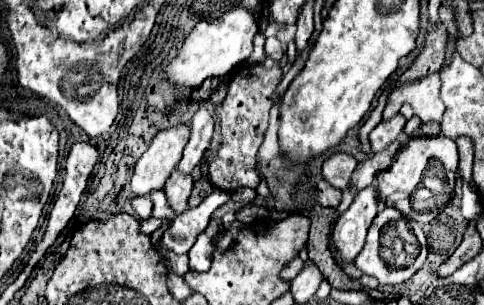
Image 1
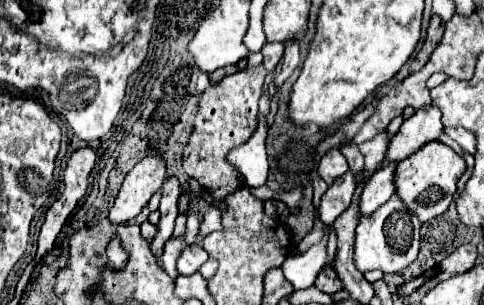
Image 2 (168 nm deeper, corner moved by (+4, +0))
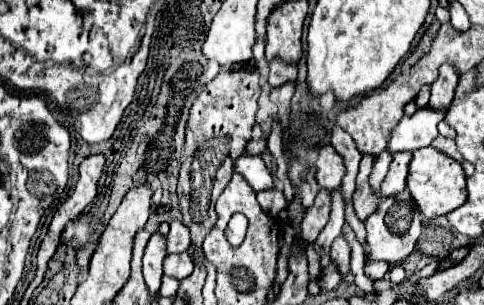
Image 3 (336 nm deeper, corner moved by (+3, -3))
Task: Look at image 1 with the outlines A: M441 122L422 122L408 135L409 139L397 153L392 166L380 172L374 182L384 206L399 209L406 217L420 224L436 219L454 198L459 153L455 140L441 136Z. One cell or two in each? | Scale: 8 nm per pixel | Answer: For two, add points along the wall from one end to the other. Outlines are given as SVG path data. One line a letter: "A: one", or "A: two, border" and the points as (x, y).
A: two, border (440, 136), (415, 136), (410, 139)

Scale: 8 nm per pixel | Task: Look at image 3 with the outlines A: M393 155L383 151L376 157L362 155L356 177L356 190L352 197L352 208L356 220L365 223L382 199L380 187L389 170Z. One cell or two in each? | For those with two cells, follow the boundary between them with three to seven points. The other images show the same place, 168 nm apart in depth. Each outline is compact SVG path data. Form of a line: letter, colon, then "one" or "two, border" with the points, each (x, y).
A: two, border (375, 157), (368, 174), (368, 186), (372, 193), (380, 198)

